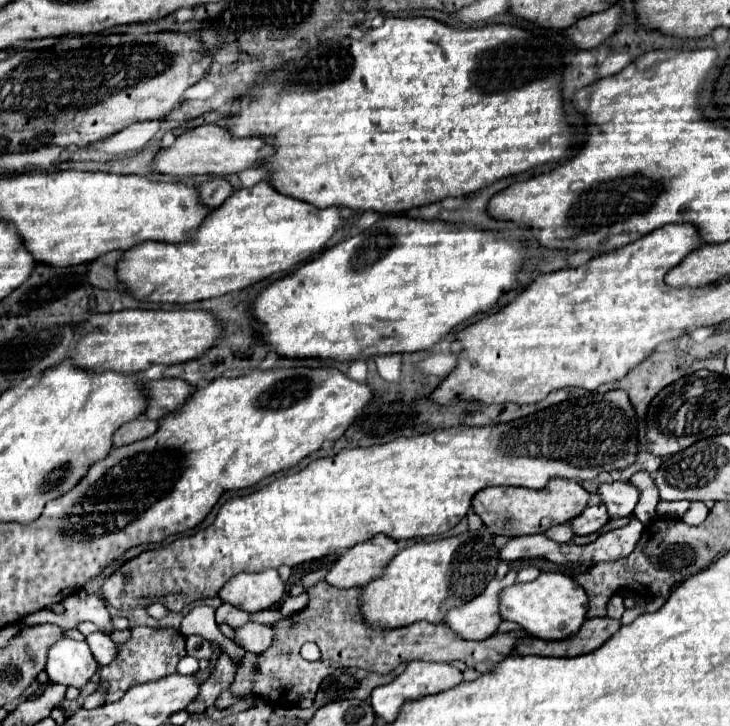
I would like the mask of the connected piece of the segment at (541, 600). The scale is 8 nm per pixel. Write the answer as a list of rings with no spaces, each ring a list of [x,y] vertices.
[[[545,571],[535,581],[515,583],[499,593],[499,615],[505,621],[519,623],[523,631],[539,639],[565,639],[575,635],[585,621],[587,595],[579,583],[563,573]]]

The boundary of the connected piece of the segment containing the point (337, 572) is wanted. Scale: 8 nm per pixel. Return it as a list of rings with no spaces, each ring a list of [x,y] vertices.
[[[375,535],[347,549],[329,569],[325,581],[333,587],[363,587],[383,573],[383,567],[397,555],[397,541],[387,535]]]

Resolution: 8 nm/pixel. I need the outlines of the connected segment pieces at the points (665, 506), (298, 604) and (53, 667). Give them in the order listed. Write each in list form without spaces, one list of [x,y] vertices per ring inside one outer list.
[[[691,501],[659,502],[656,512],[659,517],[680,519],[691,505]]]
[[[303,593],[303,595],[299,595],[299,597],[287,595],[287,599],[281,603],[279,611],[281,611],[281,615],[287,617],[287,615],[293,615],[293,613],[301,611],[305,605],[307,605],[307,593]]]
[[[61,637],[47,653],[45,671],[51,683],[81,689],[97,669],[99,663],[93,659],[89,645],[85,641]]]

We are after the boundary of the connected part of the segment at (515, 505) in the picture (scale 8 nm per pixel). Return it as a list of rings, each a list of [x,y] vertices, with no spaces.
[[[549,479],[545,489],[525,489],[525,487],[489,487],[481,489],[473,497],[473,511],[483,519],[495,535],[533,535],[545,533],[549,527],[575,519],[587,505],[589,493],[571,479]]]

